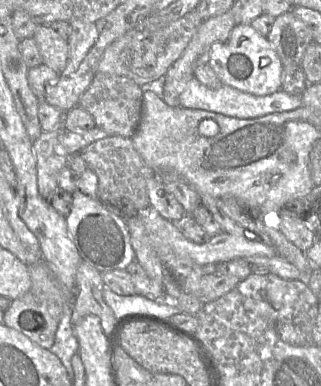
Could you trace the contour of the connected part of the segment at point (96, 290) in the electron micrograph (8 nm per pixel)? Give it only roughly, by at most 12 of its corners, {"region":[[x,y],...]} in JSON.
{"region":[[82,261],[71,320],[100,318],[108,337],[117,318],[103,299],[102,273]]}

